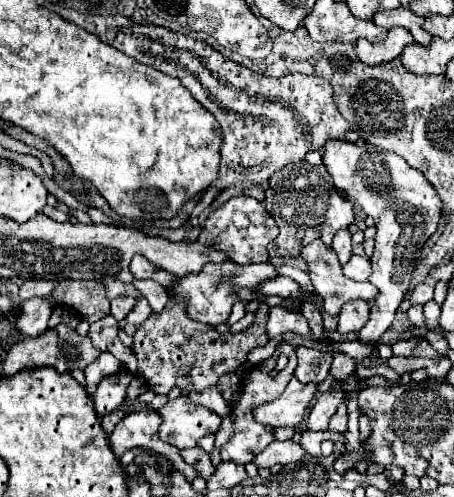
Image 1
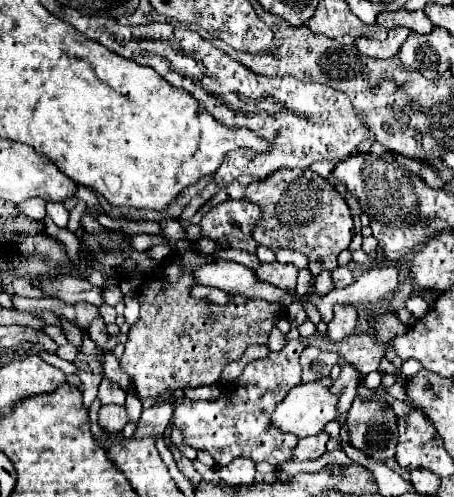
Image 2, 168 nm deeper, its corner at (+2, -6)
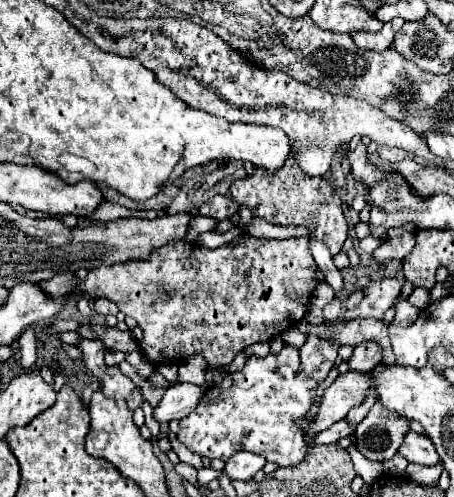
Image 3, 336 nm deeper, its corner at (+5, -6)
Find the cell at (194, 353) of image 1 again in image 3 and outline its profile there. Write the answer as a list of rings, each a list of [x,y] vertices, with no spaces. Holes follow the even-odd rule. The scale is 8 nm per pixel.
[[[308,236],[288,238],[288,240],[266,240],[266,238],[240,238],[238,242],[224,244],[216,250],[188,244],[182,240],[168,242],[162,248],[154,250],[152,256],[138,262],[112,264],[106,268],[94,268],[84,280],[78,280],[72,274],[58,274],[46,282],[42,288],[50,296],[62,296],[80,286],[92,298],[104,296],[112,300],[126,316],[132,316],[144,336],[138,342],[142,356],[152,362],[168,360],[186,360],[190,356],[204,356],[208,368],[224,368],[232,358],[254,342],[266,342],[274,336],[280,336],[284,330],[298,324],[308,310],[308,298],[316,288],[318,280],[314,278],[314,258],[308,250]]]

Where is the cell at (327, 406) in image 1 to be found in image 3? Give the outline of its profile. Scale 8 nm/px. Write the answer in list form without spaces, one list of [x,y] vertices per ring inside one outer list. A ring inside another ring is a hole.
[[[362,342],[354,348],[354,354],[352,358],[348,360],[348,366],[350,370],[354,372],[362,372],[362,374],[368,374],[372,372],[372,368],[376,364],[380,364],[382,360],[382,354],[380,354],[380,346],[376,342]]]

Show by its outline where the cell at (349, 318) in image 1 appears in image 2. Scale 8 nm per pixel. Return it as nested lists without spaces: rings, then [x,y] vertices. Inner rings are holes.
[[[337,304],[337,308],[333,310],[333,320],[329,322],[329,338],[331,340],[343,340],[345,336],[353,334],[357,324],[357,310],[353,306],[347,304]]]

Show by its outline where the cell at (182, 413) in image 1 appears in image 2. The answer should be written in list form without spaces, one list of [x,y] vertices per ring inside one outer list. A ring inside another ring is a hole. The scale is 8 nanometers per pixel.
[[[289,340],[281,352],[273,352],[263,360],[249,362],[242,374],[230,384],[228,392],[223,390],[217,400],[193,402],[193,400],[187,400],[187,398],[175,398],[177,408],[175,408],[175,414],[173,414],[173,426],[179,428],[185,434],[185,442],[189,446],[193,446],[195,450],[207,450],[219,466],[225,466],[239,456],[247,456],[255,462],[265,460],[273,466],[279,466],[283,462],[291,462],[293,460],[293,448],[297,446],[299,438],[293,436],[293,434],[285,434],[279,428],[275,428],[271,424],[271,414],[277,408],[277,404],[287,396],[287,392],[291,388],[295,388],[297,384],[301,384],[299,356],[301,356],[303,348],[305,348],[303,340]]]

